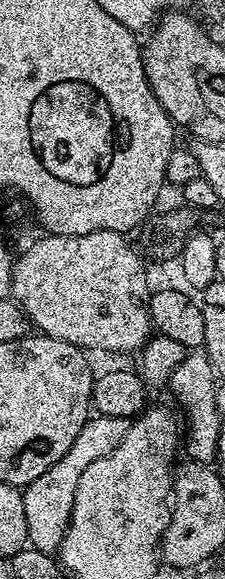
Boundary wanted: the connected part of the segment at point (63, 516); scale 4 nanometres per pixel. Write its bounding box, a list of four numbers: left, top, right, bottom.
[22,415,132,553]

